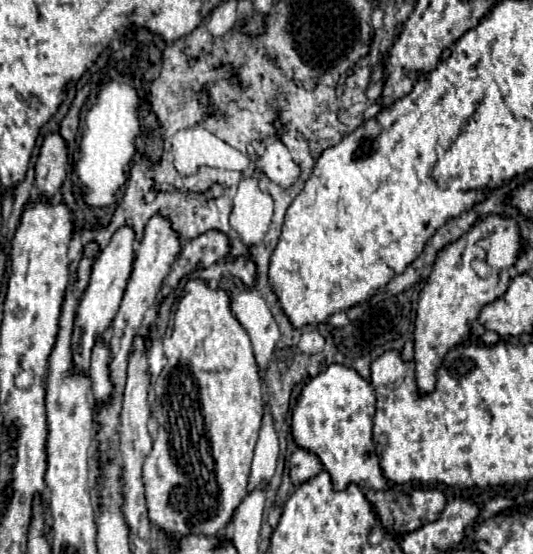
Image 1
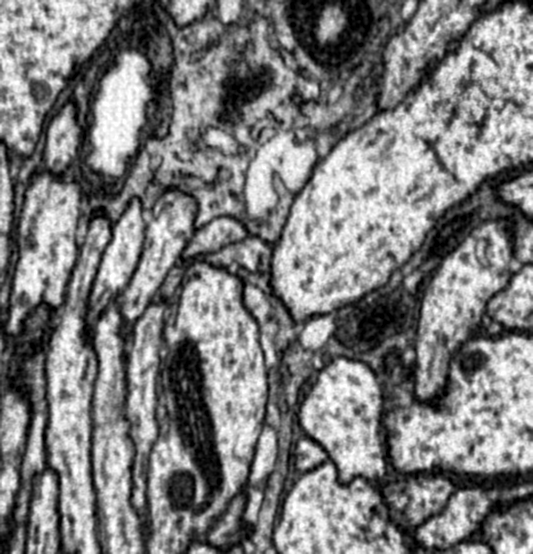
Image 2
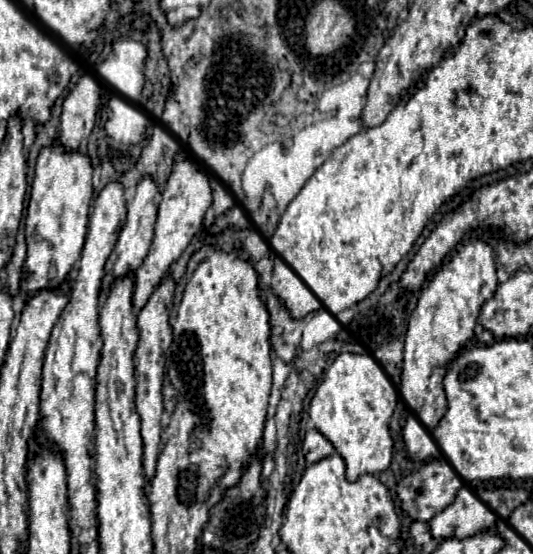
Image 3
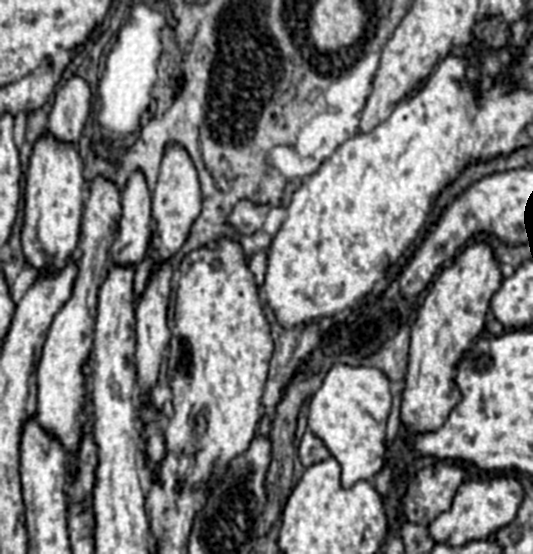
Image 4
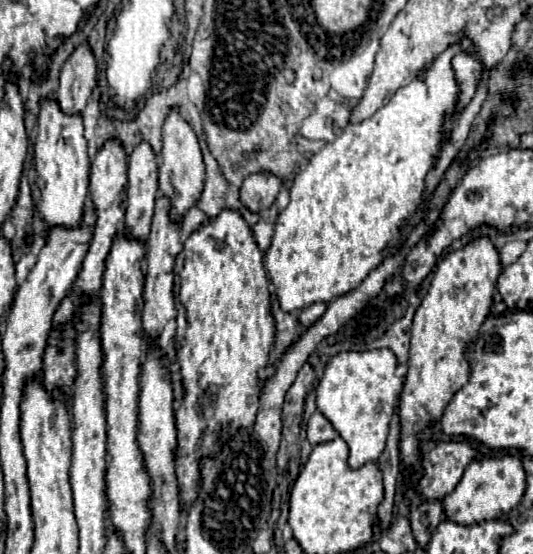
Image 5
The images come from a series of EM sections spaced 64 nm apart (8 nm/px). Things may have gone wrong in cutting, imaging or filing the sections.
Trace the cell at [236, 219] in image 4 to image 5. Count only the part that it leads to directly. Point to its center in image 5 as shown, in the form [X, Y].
[258, 191]

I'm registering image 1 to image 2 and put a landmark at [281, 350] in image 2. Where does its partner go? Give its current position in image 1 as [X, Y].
[276, 360]

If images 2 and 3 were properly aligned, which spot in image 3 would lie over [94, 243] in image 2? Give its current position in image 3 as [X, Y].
[101, 236]

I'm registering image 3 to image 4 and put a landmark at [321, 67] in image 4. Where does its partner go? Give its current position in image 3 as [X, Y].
[315, 73]

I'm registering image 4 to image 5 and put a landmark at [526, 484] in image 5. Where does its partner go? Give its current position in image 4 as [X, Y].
[520, 503]

